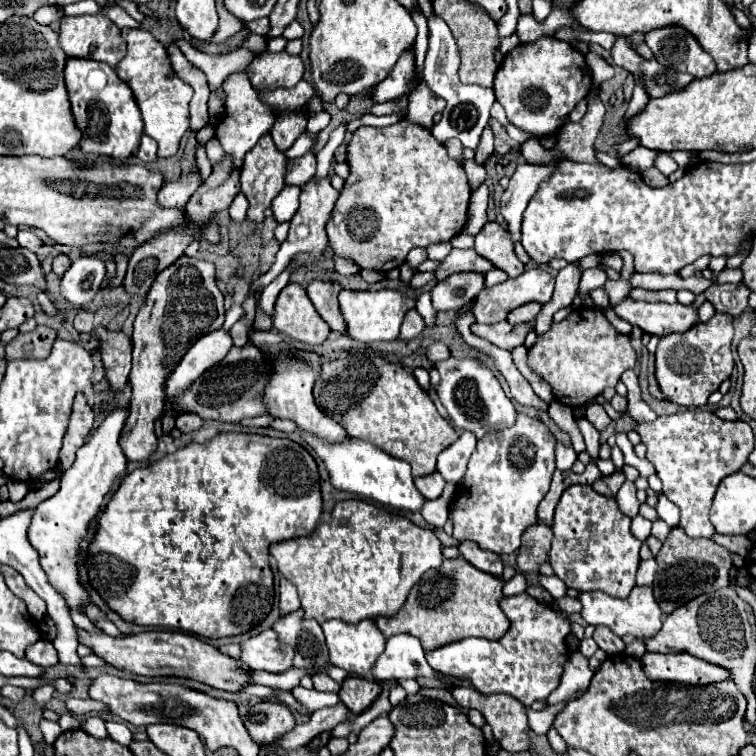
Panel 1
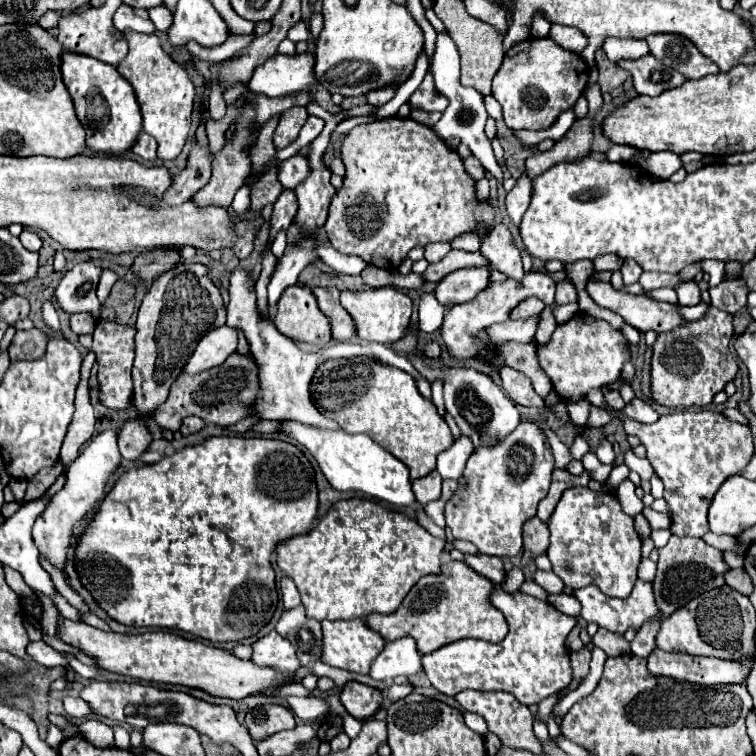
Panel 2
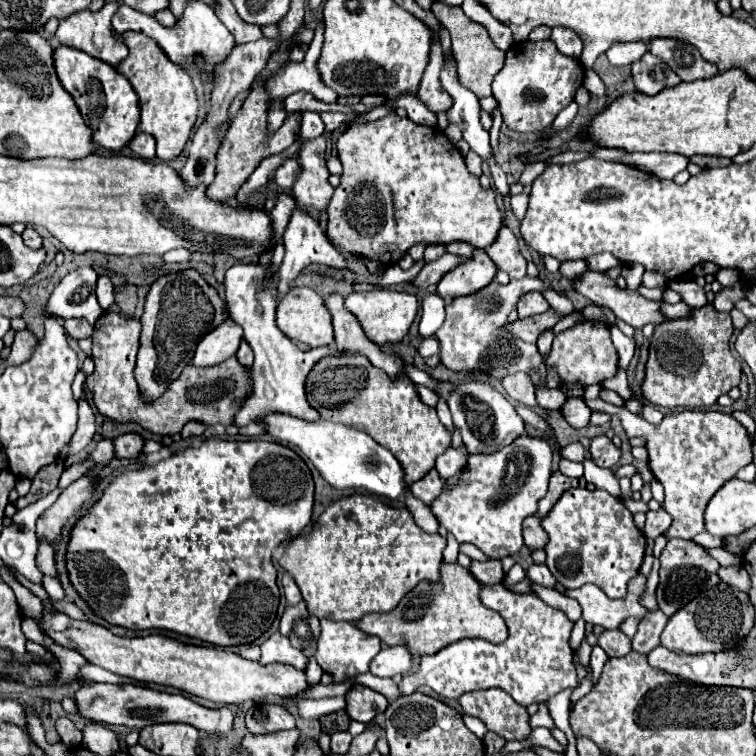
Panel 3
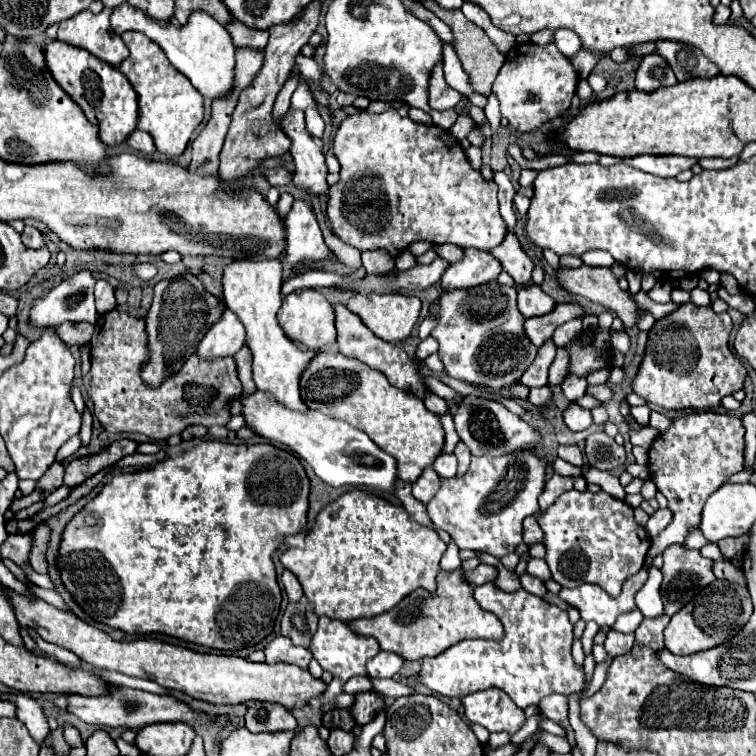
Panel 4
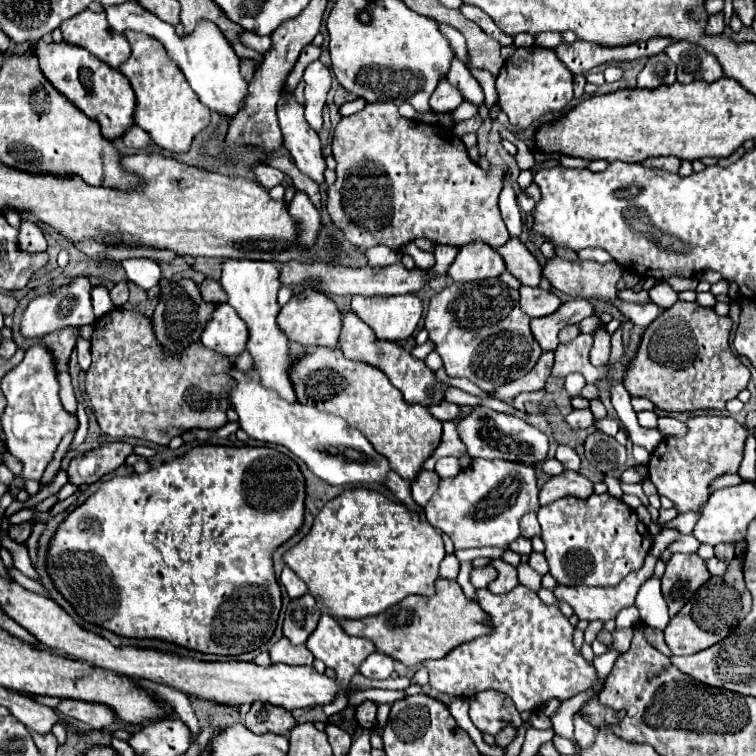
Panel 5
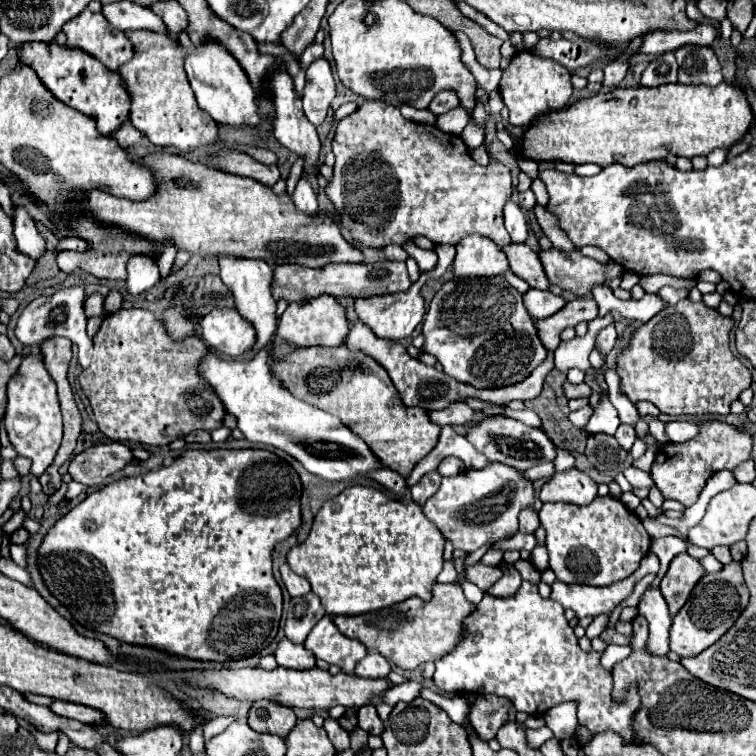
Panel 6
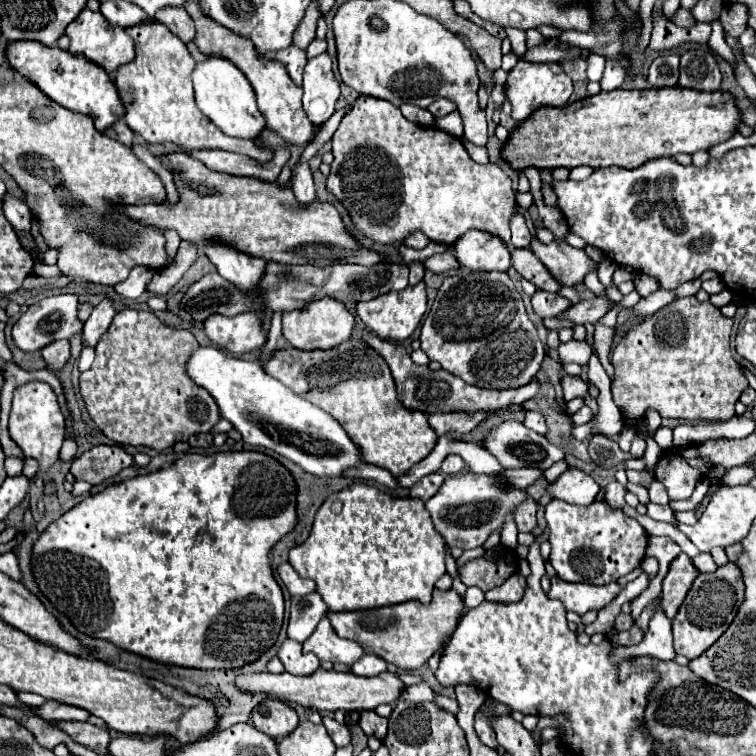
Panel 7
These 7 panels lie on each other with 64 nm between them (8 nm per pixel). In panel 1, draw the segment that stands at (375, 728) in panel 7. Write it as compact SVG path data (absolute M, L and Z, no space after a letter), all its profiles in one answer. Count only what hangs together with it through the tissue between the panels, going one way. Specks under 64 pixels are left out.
M352 676L352 678L346 678L342 682L342 688L340 688L338 696L340 696L342 704L352 714L360 714L360 712L364 712L372 706L372 702L380 696L380 692L382 692L382 688L380 688L378 682Z

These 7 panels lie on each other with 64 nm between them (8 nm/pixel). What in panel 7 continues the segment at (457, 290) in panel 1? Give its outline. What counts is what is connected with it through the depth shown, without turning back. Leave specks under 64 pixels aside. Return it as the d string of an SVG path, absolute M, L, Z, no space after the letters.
M468 230L454 244L460 268L468 270L502 270L506 272L510 262L508 246L494 234L482 230Z

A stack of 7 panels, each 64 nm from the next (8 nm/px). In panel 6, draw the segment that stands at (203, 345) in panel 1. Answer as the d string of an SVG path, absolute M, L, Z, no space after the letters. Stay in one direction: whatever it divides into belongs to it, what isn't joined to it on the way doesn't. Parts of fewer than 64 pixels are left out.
M212 310L200 320L204 340L220 354L238 358L256 344L254 326L236 310Z

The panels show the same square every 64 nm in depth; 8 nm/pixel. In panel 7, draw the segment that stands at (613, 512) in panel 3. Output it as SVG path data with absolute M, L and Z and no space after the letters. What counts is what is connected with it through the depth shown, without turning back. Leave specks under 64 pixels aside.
M552 500L546 506L546 522L550 528L550 562L556 568L556 574L566 582L586 582L586 584L610 584L620 576L634 570L642 558L648 544L646 530L638 524L636 518L626 516L622 510L612 510L606 502L592 502L592 506L574 506L562 500Z

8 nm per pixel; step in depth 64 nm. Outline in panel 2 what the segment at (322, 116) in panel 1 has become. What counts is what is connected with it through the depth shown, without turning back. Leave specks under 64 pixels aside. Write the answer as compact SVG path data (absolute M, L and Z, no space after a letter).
M308 114L306 124L302 126L298 138L296 138L288 148L278 150L278 152L274 154L274 156L276 156L276 164L278 164L278 162L284 162L286 158L290 158L290 156L294 156L294 154L298 154L304 146L308 146L308 144L310 144L310 142L312 142L320 132L322 132L322 128L324 128L324 120L320 120L318 116Z

